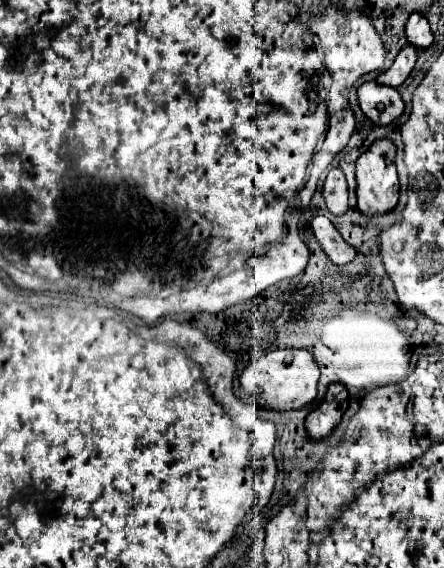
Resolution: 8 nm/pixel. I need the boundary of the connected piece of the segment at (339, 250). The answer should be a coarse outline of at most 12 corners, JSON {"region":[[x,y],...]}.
{"region":[[324,215],[314,217],[312,231],[336,265],[346,265],[358,249],[342,239]]}

